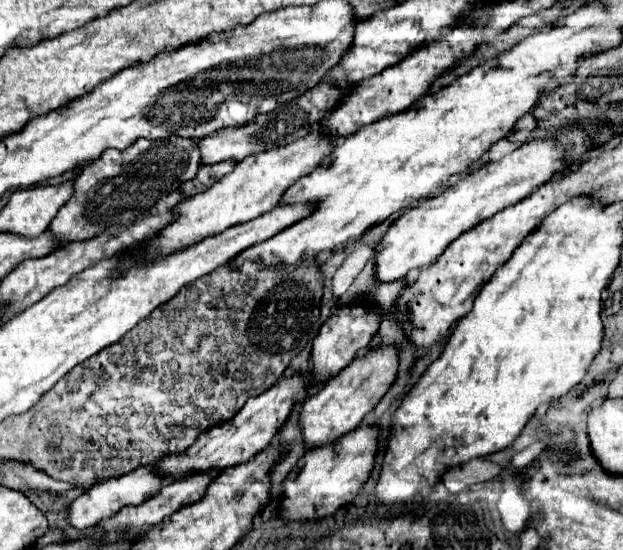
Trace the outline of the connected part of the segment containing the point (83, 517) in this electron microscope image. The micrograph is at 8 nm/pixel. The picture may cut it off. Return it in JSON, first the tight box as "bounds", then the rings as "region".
{"bounds":[67,466,161,530],"region":[[[141,466],[125,476],[119,476],[119,478],[109,478],[109,480],[103,480],[99,484],[95,484],[93,488],[89,488],[85,494],[81,494],[79,498],[75,498],[71,502],[71,506],[67,508],[67,522],[77,528],[77,530],[87,530],[87,528],[93,528],[95,524],[99,524],[101,520],[105,518],[111,518],[115,516],[123,506],[137,506],[145,500],[149,500],[149,496],[157,494],[157,490],[161,488],[161,476],[153,474],[149,468]]]}

